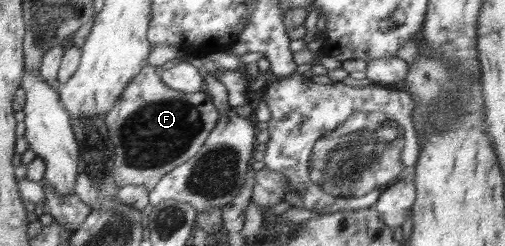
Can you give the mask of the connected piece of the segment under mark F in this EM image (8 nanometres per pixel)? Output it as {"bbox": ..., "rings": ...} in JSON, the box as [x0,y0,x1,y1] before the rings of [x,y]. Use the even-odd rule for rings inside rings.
{"bbox":[104,65,220,192],"rings":[[[145,65],[104,116],[116,154],[112,177],[119,189],[137,184],[151,192],[163,176],[196,154],[219,120],[220,113],[206,90],[192,93],[165,86],[161,73],[166,68]]]}

